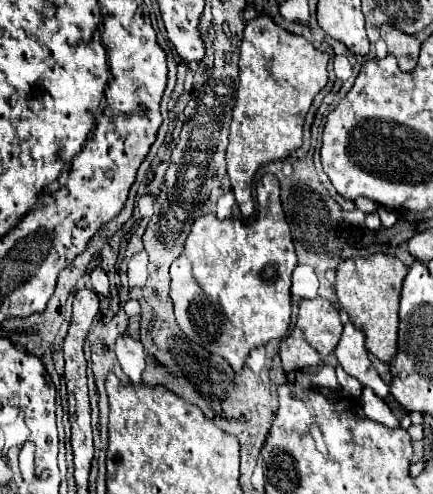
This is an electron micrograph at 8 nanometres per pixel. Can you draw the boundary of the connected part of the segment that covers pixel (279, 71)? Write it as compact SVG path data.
M269 16L247 22L239 60L241 82L227 146L227 172L235 200L245 218L253 214L251 178L255 170L301 146L305 114L315 94L327 84L327 62L329 56L325 52L313 48L303 36L279 28Z

